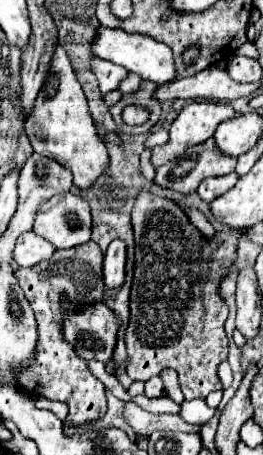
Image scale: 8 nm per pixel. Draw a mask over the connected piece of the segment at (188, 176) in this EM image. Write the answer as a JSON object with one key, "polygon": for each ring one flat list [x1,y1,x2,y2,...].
{"polygon":[[215,138,187,148,179,158,157,168,155,182,183,196,197,190,199,182,209,176,225,176,233,172,237,158,219,152]]}

